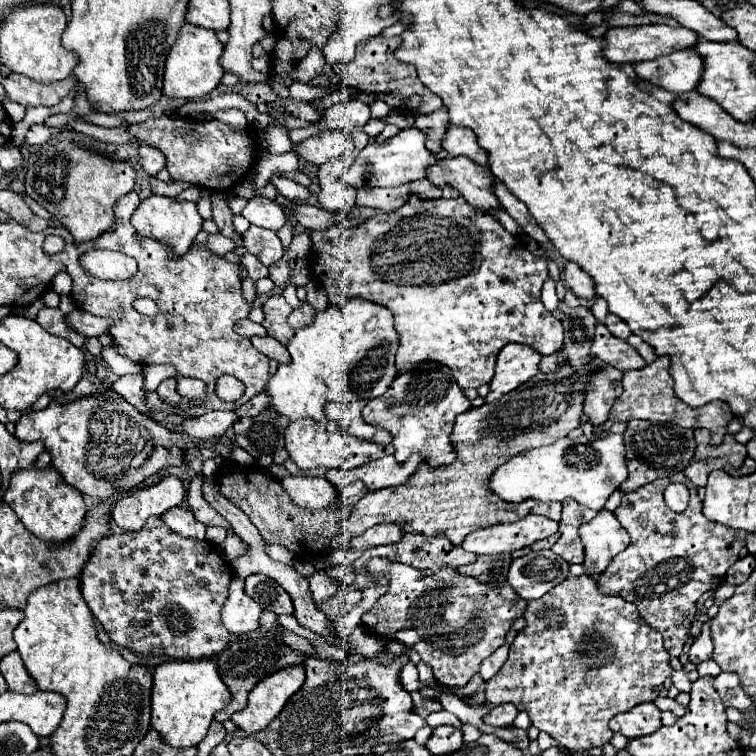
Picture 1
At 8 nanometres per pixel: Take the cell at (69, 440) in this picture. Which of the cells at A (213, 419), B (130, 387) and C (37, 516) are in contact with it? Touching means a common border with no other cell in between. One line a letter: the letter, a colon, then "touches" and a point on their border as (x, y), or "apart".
A: touches (183, 433)
B: touches (128, 401)
C: touches (66, 480)

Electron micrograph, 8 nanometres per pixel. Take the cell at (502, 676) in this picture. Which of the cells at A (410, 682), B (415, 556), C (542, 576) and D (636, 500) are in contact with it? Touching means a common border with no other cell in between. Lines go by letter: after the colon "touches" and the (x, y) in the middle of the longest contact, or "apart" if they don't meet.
A: apart
B: apart
C: touches (548, 590)
D: touches (638, 613)

